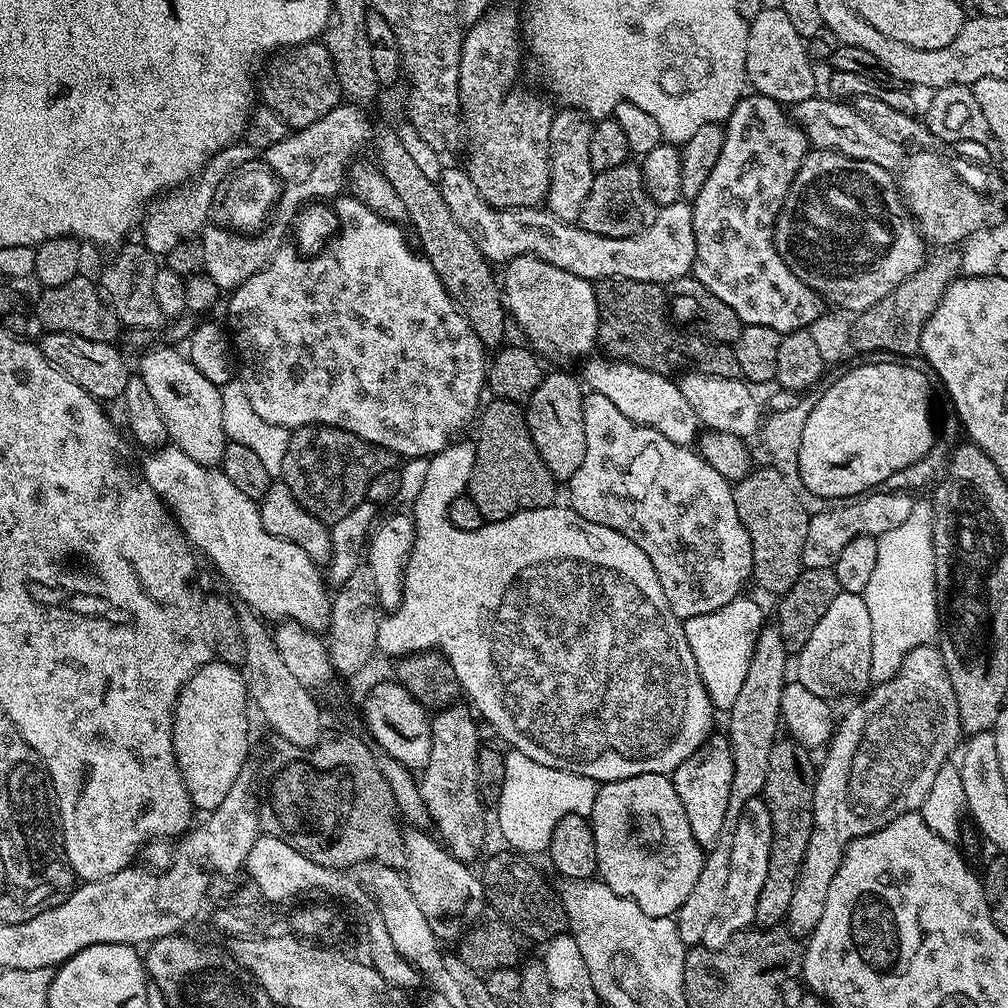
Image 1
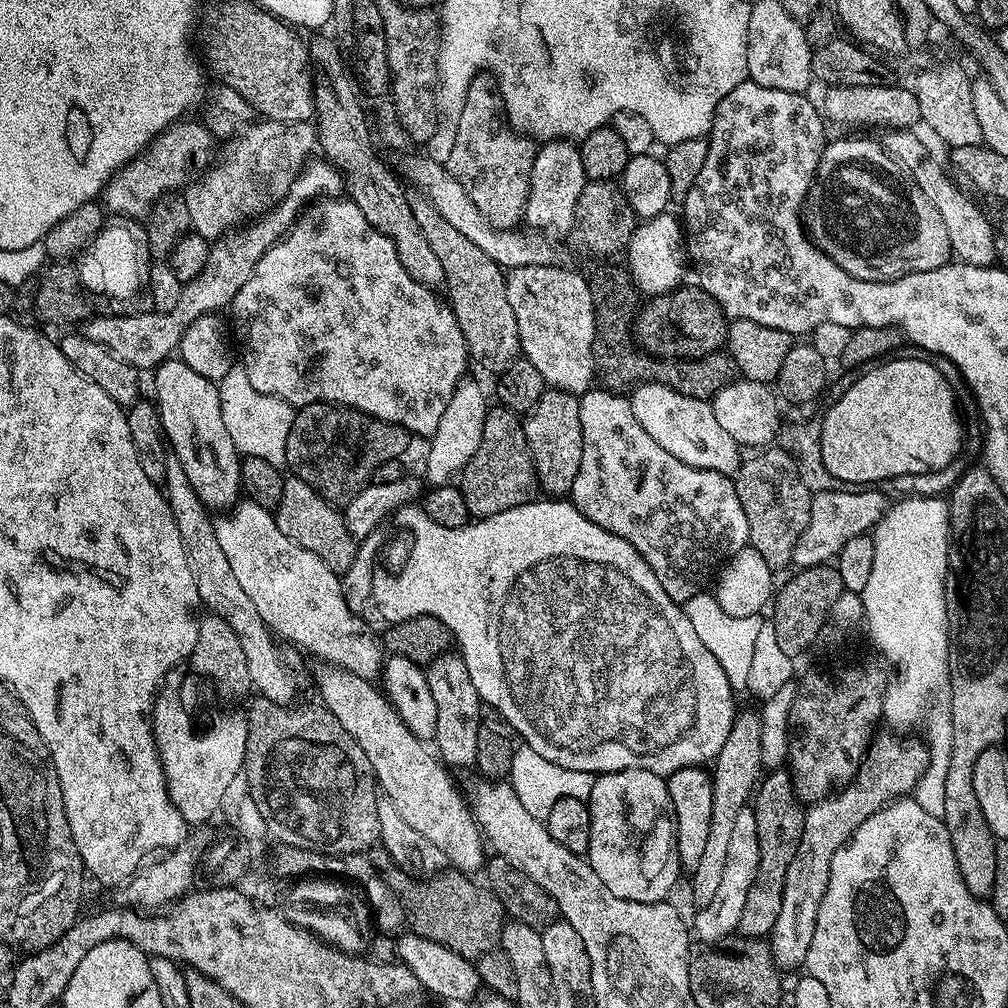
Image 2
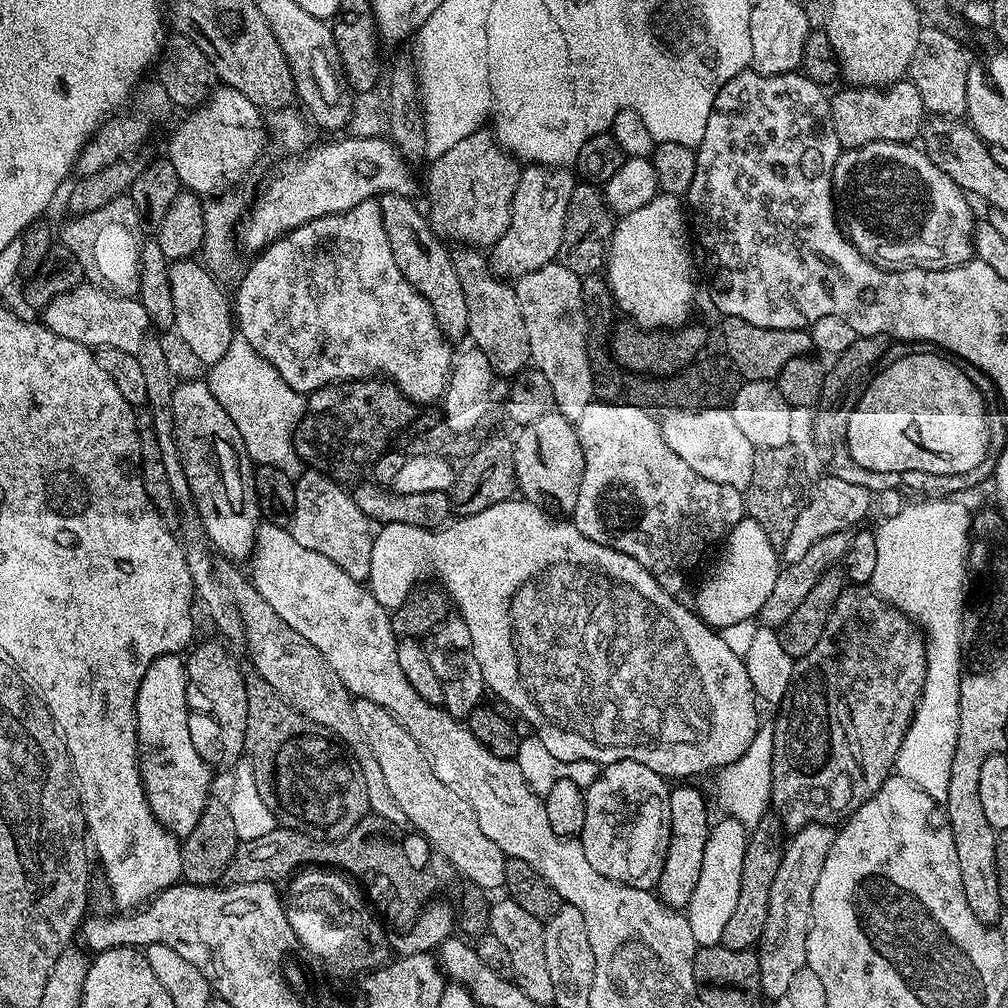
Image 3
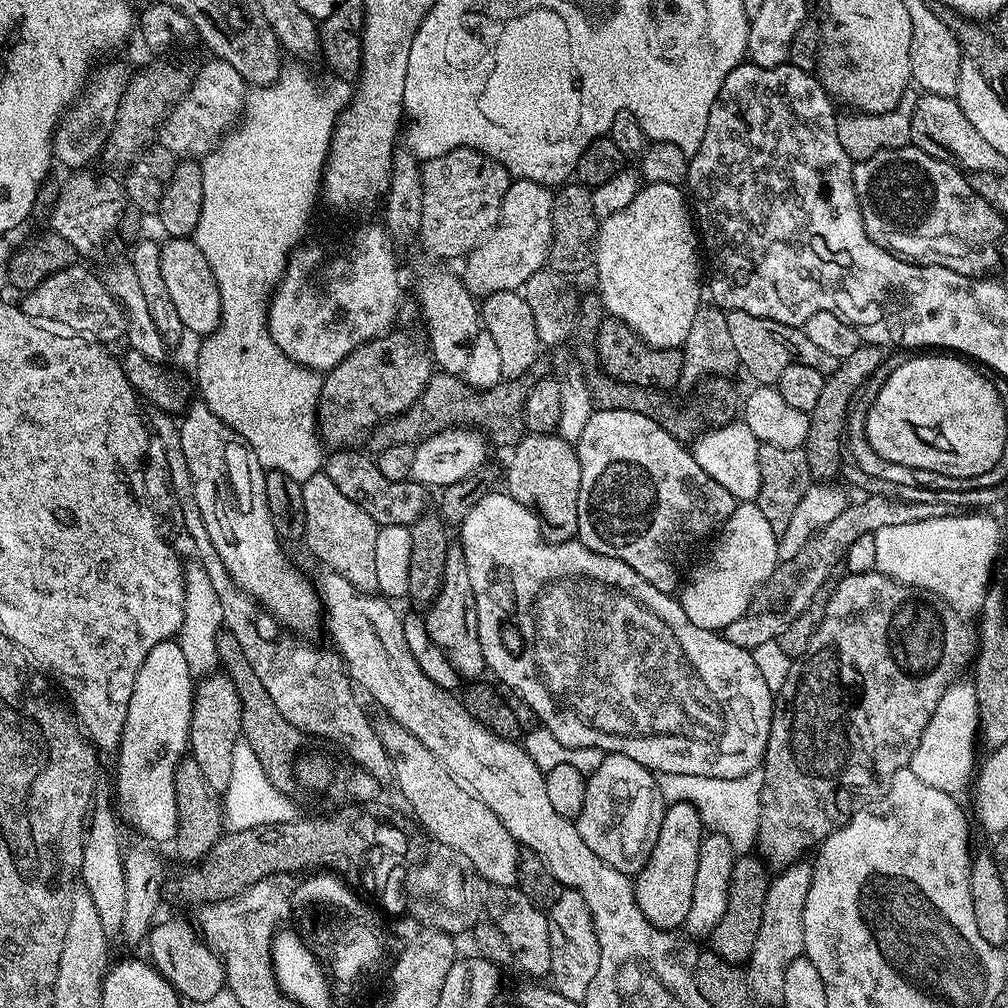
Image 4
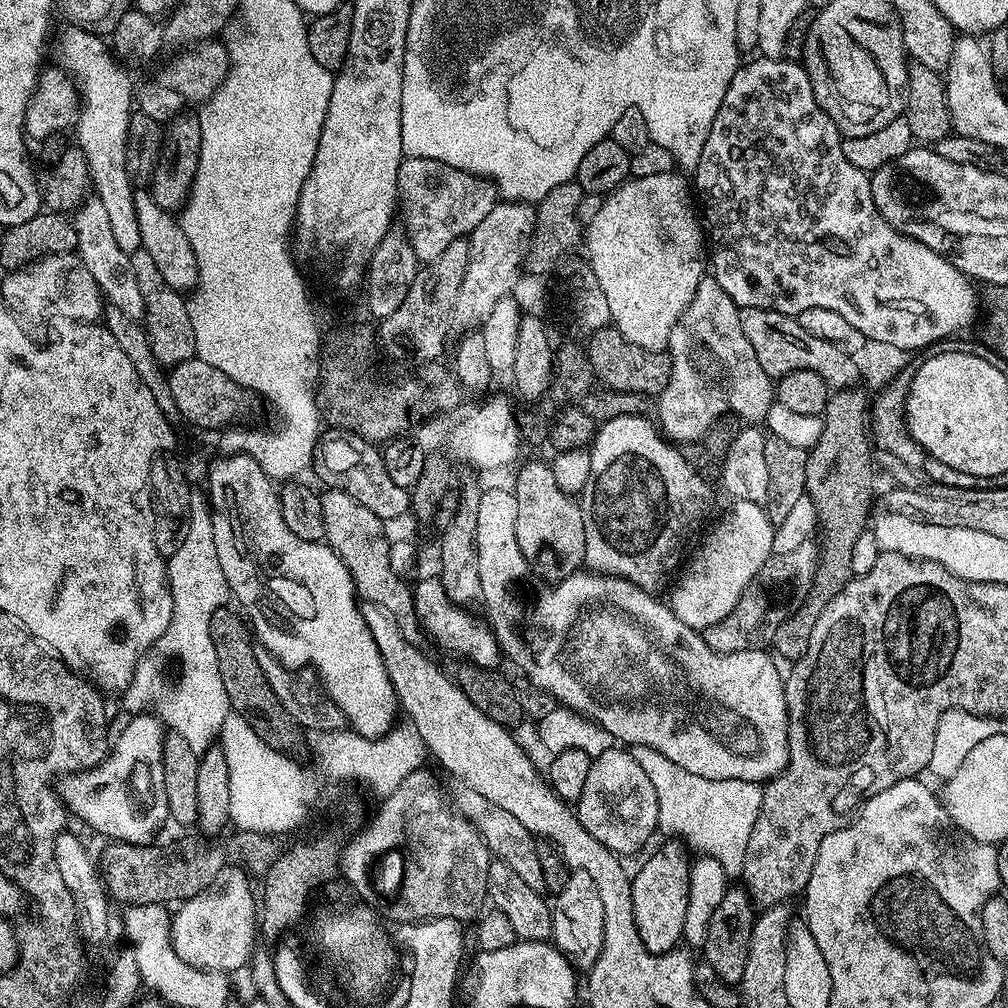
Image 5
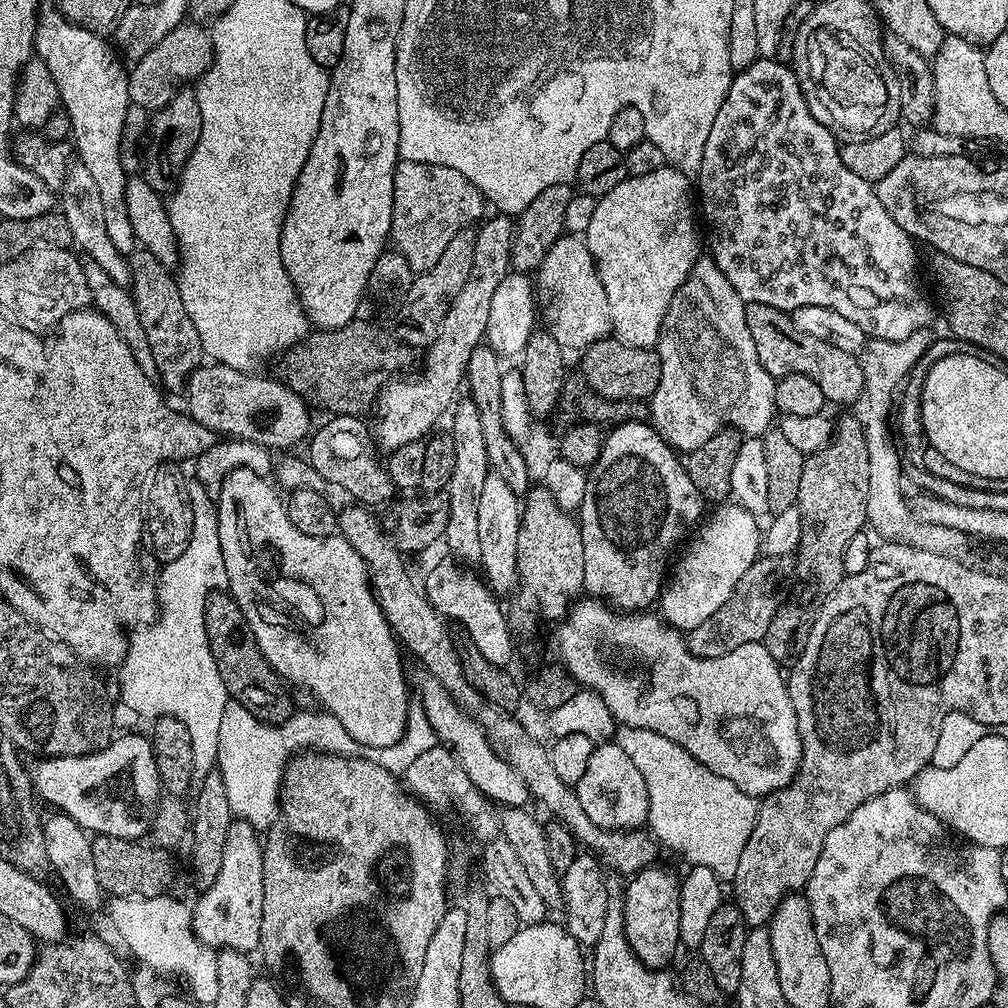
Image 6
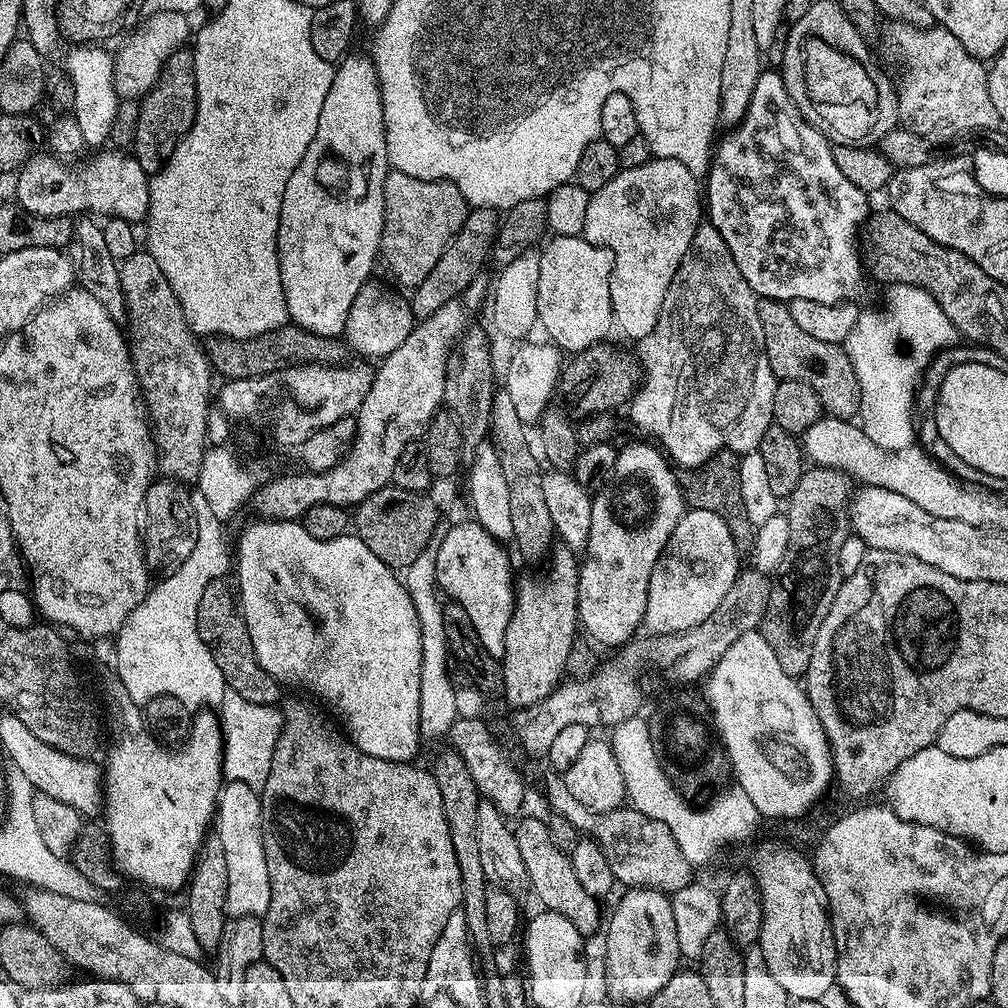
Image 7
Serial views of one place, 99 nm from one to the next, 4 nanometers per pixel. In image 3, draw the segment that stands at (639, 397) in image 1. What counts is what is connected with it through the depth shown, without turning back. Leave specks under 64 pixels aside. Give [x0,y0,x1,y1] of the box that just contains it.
[659,406,757,490]

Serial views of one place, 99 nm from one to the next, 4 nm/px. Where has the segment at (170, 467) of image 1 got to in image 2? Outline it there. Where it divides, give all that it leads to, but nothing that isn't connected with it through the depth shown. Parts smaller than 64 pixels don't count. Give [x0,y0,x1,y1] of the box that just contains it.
[215,499,386,681]

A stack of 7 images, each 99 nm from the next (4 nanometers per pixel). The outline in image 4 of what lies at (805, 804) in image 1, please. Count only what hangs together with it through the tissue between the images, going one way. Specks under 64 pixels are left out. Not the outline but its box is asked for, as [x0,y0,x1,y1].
[710,855,770,965]

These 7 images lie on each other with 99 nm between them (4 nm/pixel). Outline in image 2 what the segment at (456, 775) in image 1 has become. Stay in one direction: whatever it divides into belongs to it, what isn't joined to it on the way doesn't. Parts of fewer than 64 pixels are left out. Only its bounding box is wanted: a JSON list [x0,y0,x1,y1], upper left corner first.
[426,650,482,765]

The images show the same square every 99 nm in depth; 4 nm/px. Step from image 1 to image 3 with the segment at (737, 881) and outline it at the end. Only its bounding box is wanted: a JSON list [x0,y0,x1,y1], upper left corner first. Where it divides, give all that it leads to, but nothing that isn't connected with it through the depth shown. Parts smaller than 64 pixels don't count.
[686,815,749,948]

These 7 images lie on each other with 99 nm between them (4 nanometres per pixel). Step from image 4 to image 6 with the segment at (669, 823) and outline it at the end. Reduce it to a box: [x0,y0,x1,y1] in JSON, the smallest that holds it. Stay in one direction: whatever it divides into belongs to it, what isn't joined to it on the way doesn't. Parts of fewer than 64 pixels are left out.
[624,866,681,969]

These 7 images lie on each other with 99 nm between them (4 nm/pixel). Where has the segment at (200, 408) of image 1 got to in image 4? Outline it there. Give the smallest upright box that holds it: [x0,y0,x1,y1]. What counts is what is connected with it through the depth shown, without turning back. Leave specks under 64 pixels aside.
[179,402,322,634]

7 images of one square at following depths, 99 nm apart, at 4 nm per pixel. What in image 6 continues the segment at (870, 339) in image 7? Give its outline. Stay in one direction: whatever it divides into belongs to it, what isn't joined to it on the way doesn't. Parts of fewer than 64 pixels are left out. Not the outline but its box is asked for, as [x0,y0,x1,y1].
[862,330,930,502]

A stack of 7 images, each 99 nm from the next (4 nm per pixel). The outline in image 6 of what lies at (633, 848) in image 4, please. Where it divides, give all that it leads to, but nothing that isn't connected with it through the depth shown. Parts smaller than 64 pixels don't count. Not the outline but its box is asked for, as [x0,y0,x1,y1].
[574,742,650,832]

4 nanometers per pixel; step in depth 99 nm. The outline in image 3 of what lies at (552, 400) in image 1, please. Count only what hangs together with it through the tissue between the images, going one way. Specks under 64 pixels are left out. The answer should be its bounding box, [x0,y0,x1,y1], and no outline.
[512,410,584,514]

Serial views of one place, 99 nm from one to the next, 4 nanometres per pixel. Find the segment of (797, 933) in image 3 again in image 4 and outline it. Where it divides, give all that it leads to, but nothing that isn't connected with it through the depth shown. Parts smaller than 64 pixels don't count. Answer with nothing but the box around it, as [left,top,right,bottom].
[746,862,813,1005]

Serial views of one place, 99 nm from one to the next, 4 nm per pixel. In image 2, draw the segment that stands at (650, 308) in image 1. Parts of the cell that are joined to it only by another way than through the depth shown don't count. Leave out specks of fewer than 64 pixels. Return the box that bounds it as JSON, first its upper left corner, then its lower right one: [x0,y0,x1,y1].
[587,262,737,401]

